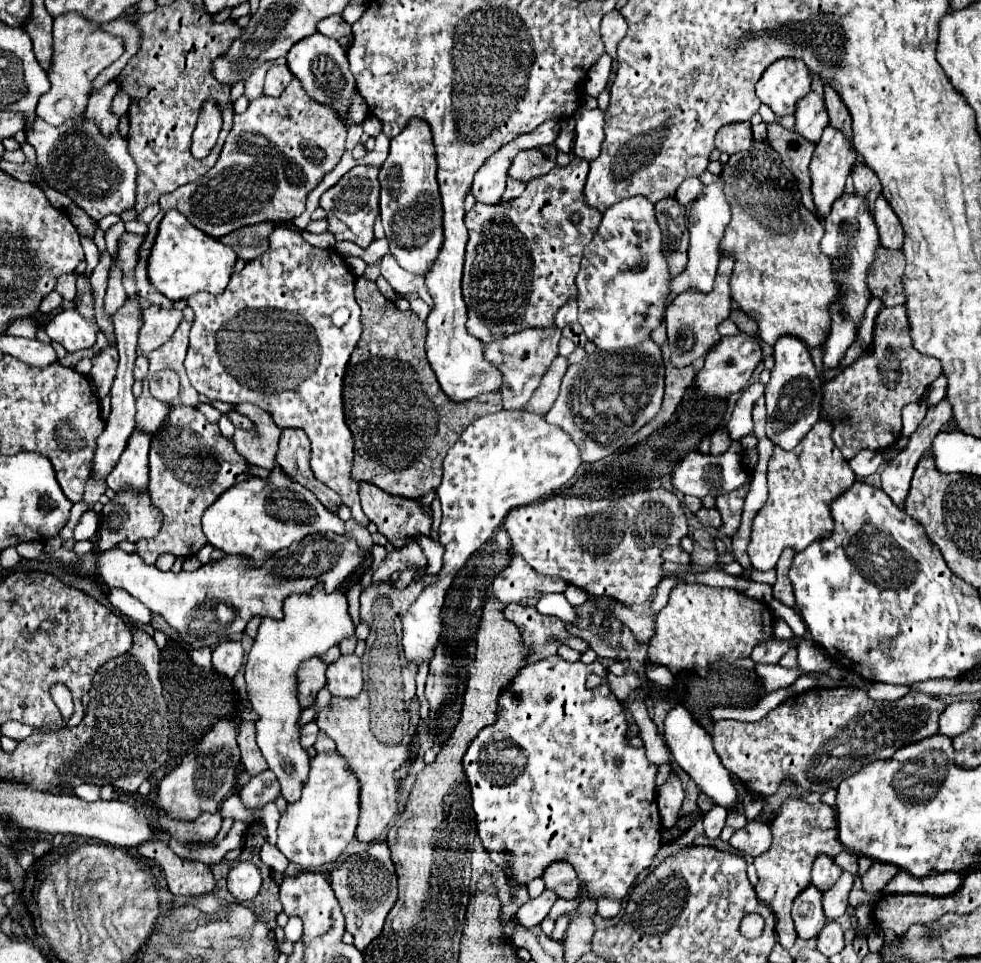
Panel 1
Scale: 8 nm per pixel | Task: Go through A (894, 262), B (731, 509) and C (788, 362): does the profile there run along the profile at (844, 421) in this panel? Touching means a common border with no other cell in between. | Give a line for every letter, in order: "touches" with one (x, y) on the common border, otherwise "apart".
A: touches (893, 306)
B: apart
C: touches (822, 400)

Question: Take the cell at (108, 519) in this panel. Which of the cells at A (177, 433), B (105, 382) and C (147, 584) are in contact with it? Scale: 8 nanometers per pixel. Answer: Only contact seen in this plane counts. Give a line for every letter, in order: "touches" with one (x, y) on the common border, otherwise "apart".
A: touches (161, 517)
B: apart
C: touches (106, 550)

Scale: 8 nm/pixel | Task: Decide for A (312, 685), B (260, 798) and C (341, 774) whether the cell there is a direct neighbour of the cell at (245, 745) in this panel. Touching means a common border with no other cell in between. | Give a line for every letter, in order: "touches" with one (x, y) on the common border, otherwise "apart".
A: apart
B: touches (260, 771)
C: apart

